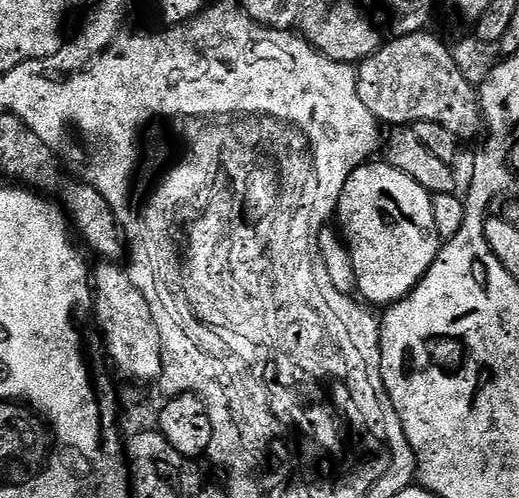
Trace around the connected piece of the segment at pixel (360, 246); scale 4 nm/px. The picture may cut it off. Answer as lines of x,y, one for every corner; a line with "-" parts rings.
372,165
357,168
340,191
338,230
348,247
359,297
373,307
387,308
424,279
442,240
434,228
432,195
393,166

